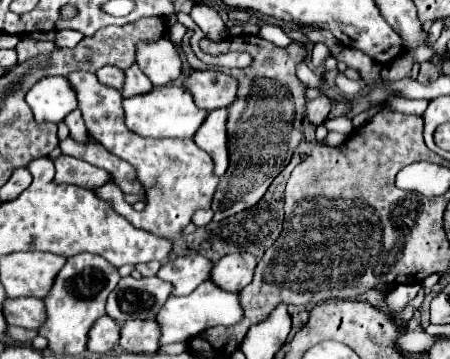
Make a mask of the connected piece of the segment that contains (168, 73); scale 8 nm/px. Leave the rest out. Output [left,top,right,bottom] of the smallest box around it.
[137,37,181,87]

